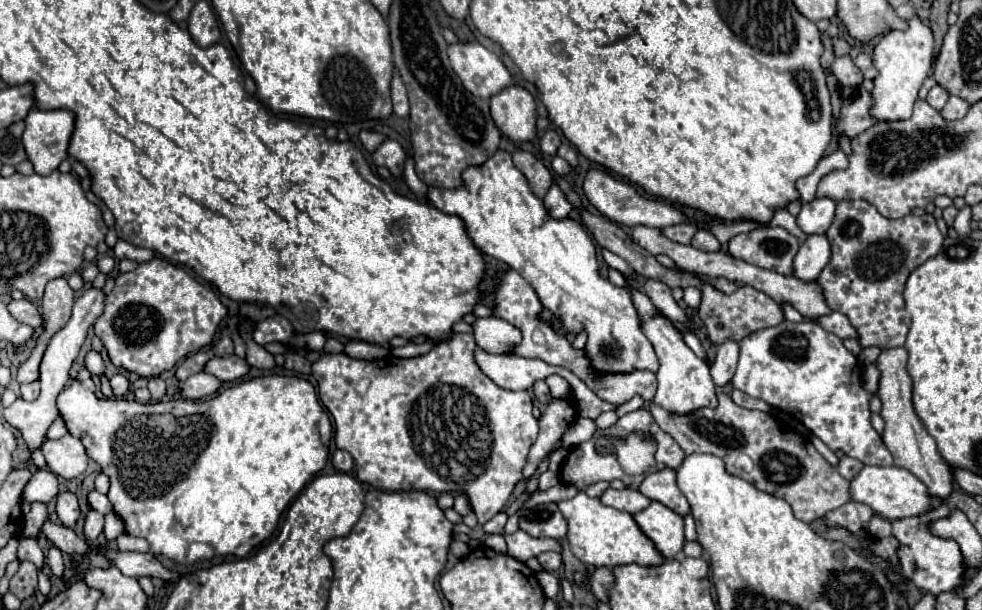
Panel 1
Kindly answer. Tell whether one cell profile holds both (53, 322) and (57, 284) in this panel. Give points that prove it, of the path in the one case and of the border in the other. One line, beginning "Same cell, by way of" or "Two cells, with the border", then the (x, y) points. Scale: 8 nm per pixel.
Same cell, by way of (64, 302)

